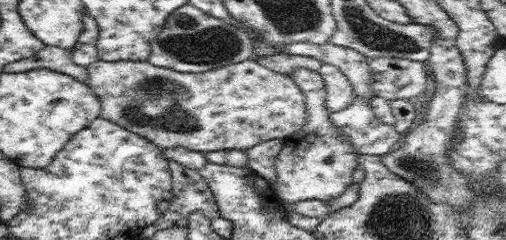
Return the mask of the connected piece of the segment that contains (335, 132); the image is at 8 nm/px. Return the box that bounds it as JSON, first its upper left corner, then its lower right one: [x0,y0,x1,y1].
[275,68,359,203]

